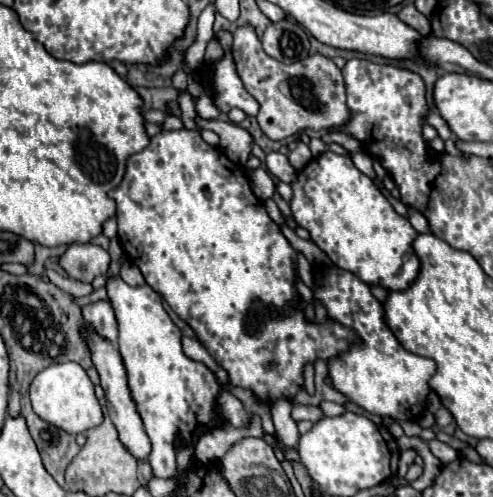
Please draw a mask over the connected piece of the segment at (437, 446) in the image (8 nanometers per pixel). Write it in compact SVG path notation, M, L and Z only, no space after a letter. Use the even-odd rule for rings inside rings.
M438 439L428 441L428 447L430 447L432 455L436 455L436 457L438 457L442 463L450 463L450 461L458 459L458 453L456 453L452 447L448 447L446 443L440 443Z

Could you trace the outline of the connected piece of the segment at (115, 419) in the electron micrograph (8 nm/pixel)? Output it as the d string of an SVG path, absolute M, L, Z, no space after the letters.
M86 325L86 331L84 335L88 335L88 347L92 351L92 359L94 359L94 367L98 369L100 373L100 379L102 379L102 389L104 389L104 395L106 395L106 409L108 409L108 415L118 431L118 437L120 437L120 443L126 447L126 451L138 459L138 461L146 461L150 451L152 451L152 443L144 431L144 425L142 425L142 419L140 419L140 413L136 409L136 403L132 399L132 393L130 393L130 387L128 387L128 377L126 377L126 369L122 365L122 357L120 353L100 335L96 335L92 331L92 327Z

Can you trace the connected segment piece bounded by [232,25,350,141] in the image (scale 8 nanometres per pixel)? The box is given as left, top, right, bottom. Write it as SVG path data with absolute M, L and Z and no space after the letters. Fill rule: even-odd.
M242 25L234 31L234 45L232 45L234 61L238 77L242 79L246 91L260 103L258 123L266 127L264 133L270 139L288 139L296 135L298 129L330 129L342 123L348 123L348 107L346 107L346 91L342 71L334 65L332 59L324 55L310 55L304 61L296 61L292 65L284 65L270 55L264 53L260 37L252 25Z

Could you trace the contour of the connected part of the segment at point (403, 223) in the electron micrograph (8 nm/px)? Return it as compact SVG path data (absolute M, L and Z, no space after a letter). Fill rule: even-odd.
M326 151L312 159L292 183L290 209L294 221L310 231L312 241L330 261L352 271L364 283L404 291L416 279L420 261L412 251L414 227L396 213L392 203L376 189L370 177L354 167L348 155ZM304 195L310 197L310 203L304 201Z

